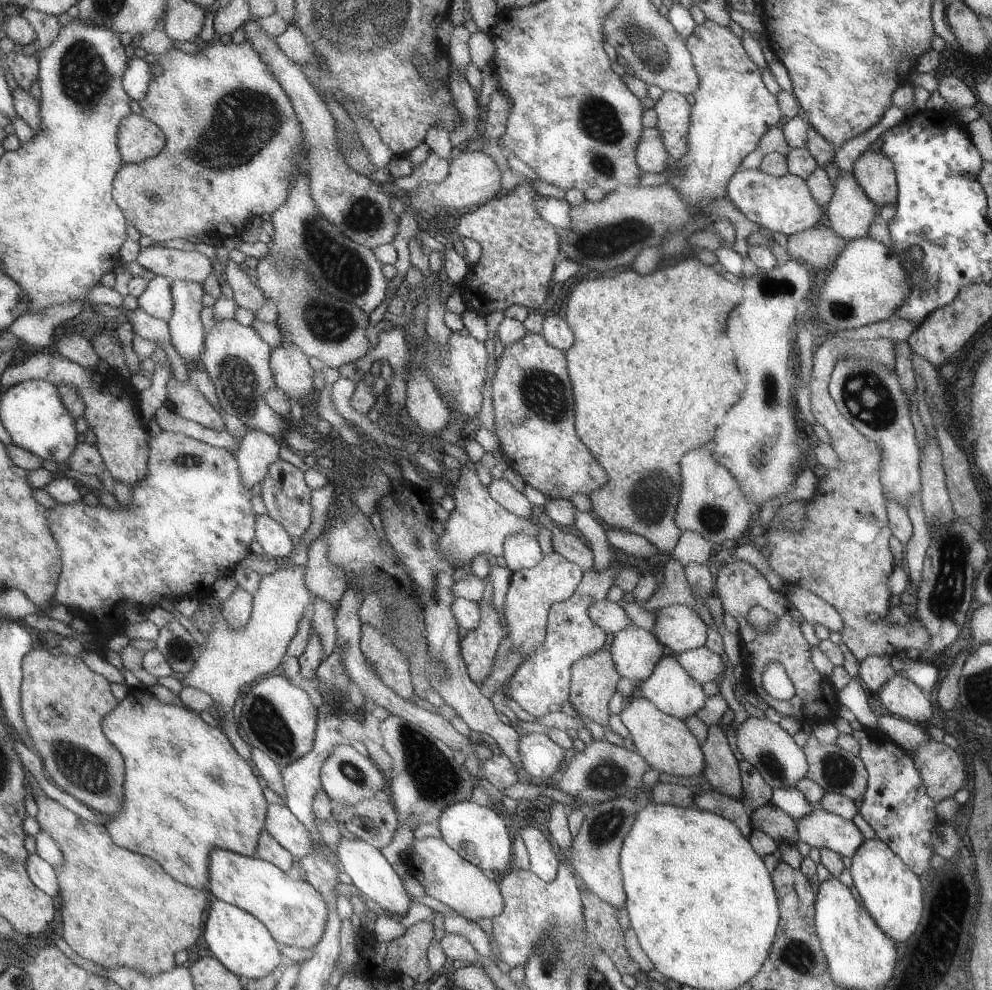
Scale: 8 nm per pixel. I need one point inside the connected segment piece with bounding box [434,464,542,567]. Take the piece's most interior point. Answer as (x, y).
(478, 524)

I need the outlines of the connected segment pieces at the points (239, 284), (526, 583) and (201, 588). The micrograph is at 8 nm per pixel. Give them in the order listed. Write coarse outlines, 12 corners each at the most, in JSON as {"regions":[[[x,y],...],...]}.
{"regions":[[[230,262],[224,278],[234,300],[255,314],[266,302],[244,270]],[[559,553],[512,574],[508,643],[525,660],[545,643],[553,605],[582,584]],[[160,430],[128,506],[49,510],[101,643],[254,540],[237,458]]]}

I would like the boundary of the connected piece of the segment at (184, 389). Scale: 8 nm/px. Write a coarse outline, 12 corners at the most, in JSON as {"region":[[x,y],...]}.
{"region":[[168,382],[167,404],[183,418],[226,430],[192,382]]}

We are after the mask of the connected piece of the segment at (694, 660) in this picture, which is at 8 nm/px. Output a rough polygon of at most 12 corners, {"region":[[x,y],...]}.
{"region":[[701,647],[676,655],[702,685],[722,678],[722,657]]}

